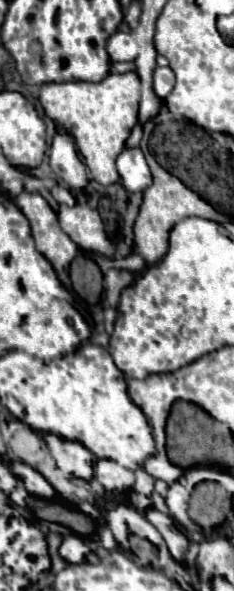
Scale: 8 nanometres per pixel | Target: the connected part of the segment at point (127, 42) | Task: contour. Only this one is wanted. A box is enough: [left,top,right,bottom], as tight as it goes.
[108,33,138,61]

